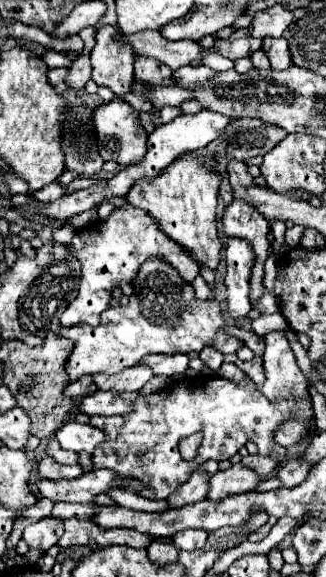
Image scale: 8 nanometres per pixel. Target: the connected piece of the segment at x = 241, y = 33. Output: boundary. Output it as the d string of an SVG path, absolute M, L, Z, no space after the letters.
M239 29L235 31L229 39L215 39L215 47L207 49L207 51L213 51L213 53L221 53L223 57L229 57L229 59L241 59L241 57L249 57L251 53L259 51L263 41L261 39L253 39L251 35L247 35L249 29Z

